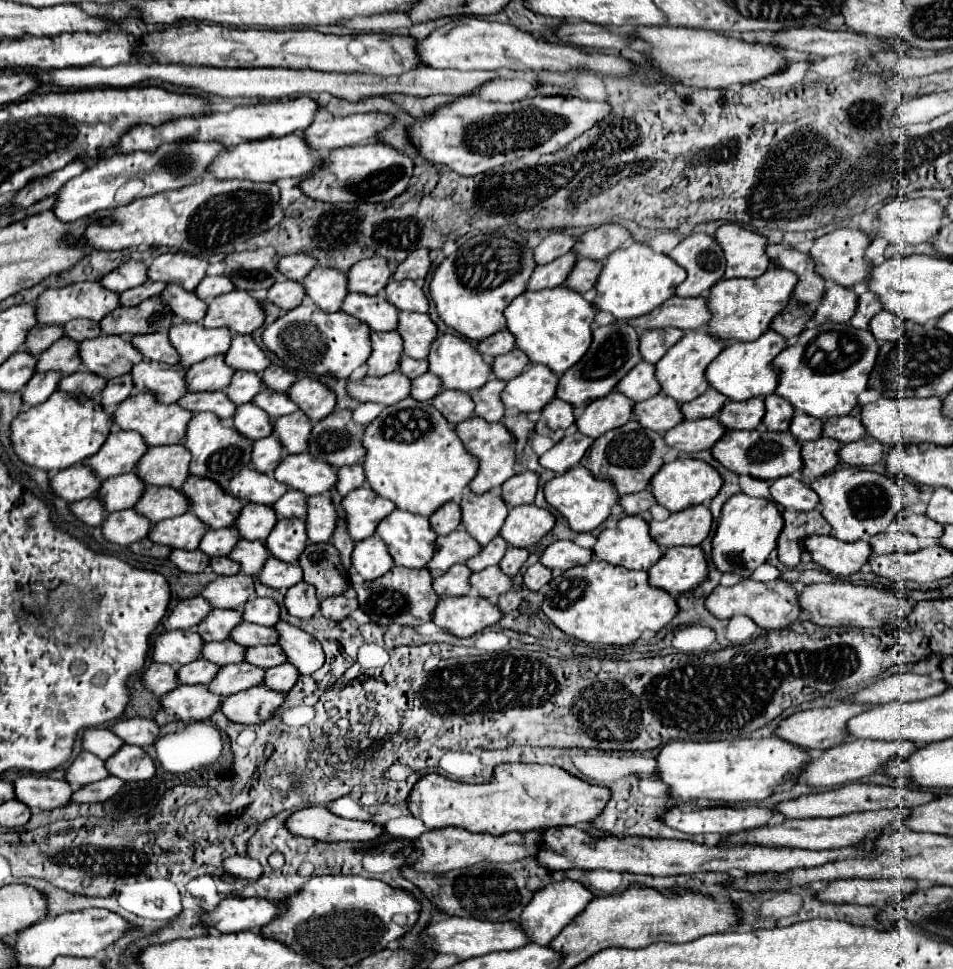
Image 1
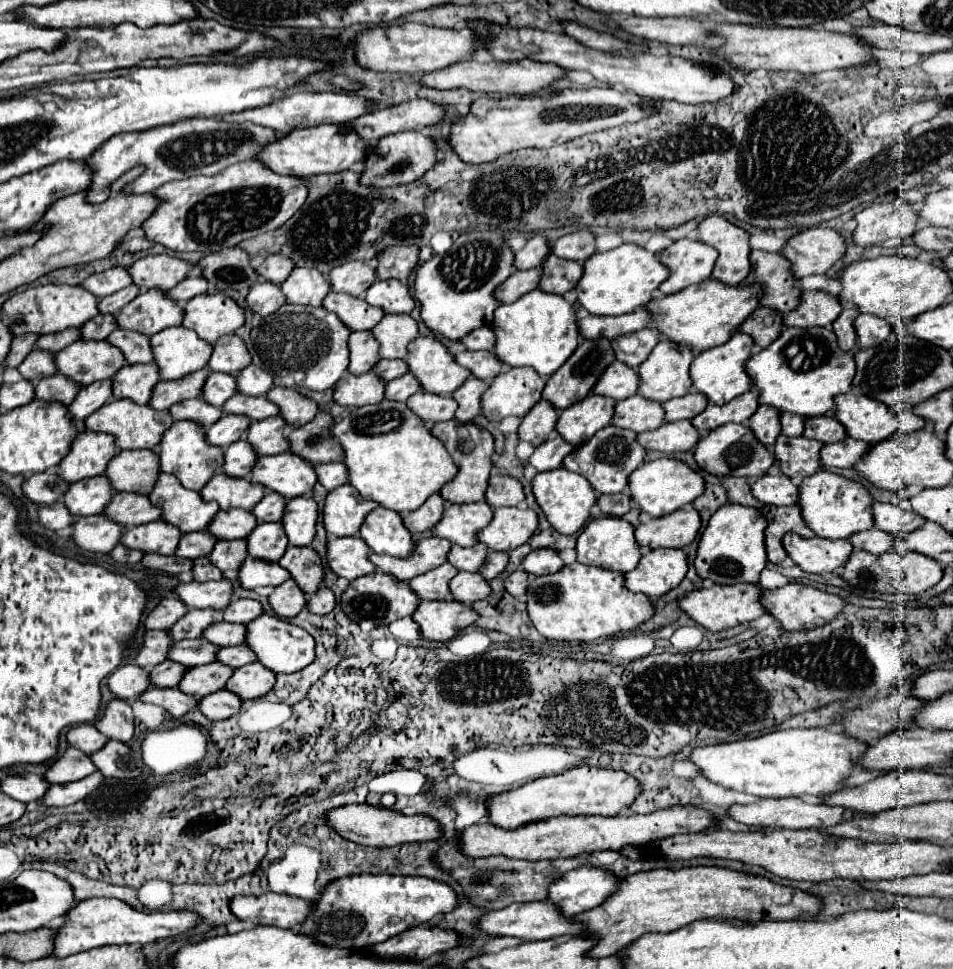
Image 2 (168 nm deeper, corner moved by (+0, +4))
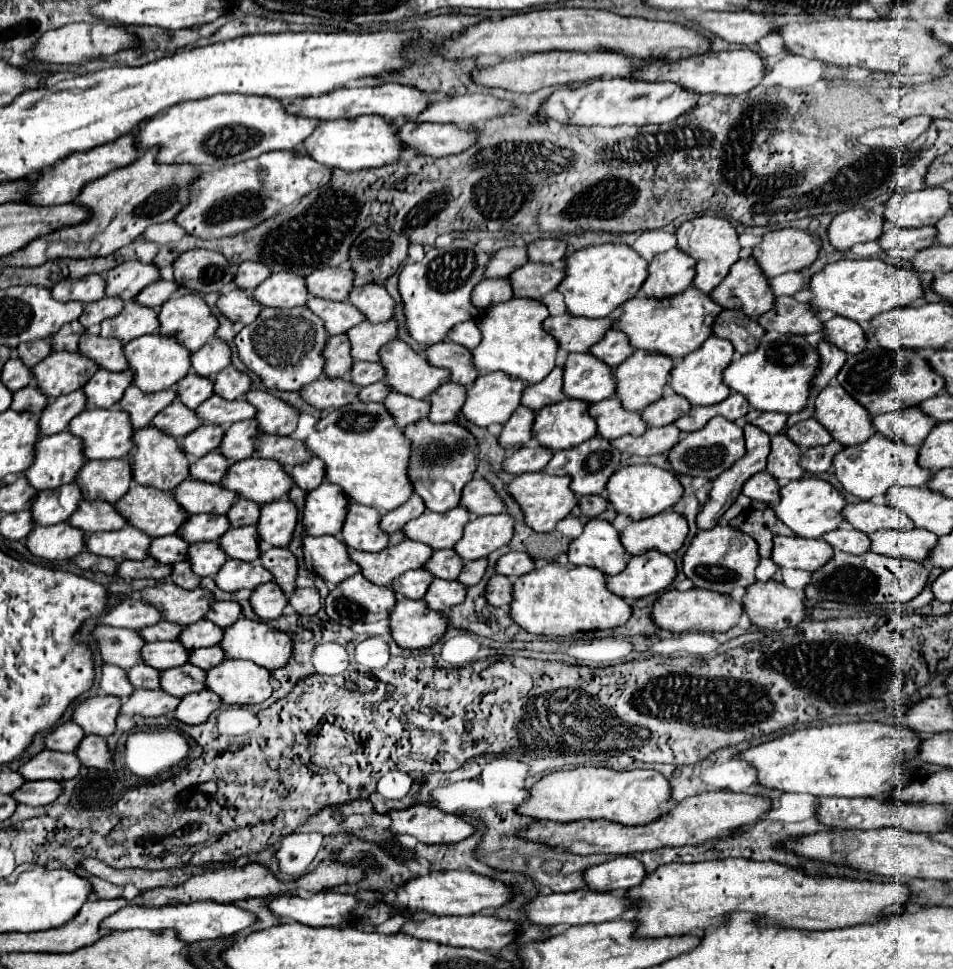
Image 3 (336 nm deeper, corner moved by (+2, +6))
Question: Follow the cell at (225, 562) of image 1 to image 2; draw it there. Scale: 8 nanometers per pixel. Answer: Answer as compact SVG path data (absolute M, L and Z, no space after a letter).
M199 557L195 559L195 565L193 565L193 573L195 573L195 581L221 581L223 579L223 573L211 563L209 557Z

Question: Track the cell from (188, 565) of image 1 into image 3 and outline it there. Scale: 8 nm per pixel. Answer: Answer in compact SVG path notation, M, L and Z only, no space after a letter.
M155 559L143 561L121 561L117 565L117 577L131 581L131 579L165 579L169 577L169 565L157 563Z

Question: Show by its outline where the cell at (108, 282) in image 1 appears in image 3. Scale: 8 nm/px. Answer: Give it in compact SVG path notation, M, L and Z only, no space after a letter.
M87 275L81 279L61 279L51 287L51 297L57 301L79 301L79 303L93 303L105 297L101 275Z

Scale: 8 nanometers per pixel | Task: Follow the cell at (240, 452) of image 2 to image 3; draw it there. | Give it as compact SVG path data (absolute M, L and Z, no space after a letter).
M213 451L213 453L207 453L205 457L199 457L197 461L189 465L189 477L197 481L205 481L205 483L217 483L217 479L225 475L225 467L229 467L229 461L221 459L221 455Z

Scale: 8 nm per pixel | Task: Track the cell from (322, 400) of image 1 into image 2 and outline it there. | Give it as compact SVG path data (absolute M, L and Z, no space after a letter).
M273 387L267 393L267 399L271 399L273 403L281 407L281 415L291 427L301 427L309 423L319 409L313 399L301 395L295 389L287 389L287 387Z

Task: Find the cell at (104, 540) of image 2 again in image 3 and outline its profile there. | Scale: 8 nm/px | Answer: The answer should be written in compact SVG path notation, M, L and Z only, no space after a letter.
M69 523L33 527L33 531L27 535L25 547L39 559L61 561L85 551L85 535L81 535L81 531L73 531Z

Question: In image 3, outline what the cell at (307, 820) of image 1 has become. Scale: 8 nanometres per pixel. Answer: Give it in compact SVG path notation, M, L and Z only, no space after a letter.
M413 805L401 811L389 811L393 825L393 833L413 835L417 841L433 845L429 841L439 843L457 843L475 833L475 827L459 815L451 815L433 805Z

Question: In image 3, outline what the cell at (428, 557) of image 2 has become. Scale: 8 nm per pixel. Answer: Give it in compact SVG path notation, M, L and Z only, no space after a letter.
M405 539L399 545L385 547L379 553L349 551L349 557L361 567L361 573L367 581L375 585L389 585L397 575L423 567L431 553L433 551L429 551L429 547L421 543L409 543L409 539Z

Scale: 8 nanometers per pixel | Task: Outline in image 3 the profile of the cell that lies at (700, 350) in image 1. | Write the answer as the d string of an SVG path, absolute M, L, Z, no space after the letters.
M633 351L619 367L613 369L615 395L625 411L643 411L649 403L663 397L665 383L673 361L665 355L649 355L649 351Z

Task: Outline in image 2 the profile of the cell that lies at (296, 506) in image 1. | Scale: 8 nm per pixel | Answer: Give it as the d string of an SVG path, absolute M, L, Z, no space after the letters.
M267 491L265 497L259 501L259 505L255 505L253 513L255 513L259 523L263 523L263 521L281 521L285 505L287 505L287 499L283 499L283 495Z

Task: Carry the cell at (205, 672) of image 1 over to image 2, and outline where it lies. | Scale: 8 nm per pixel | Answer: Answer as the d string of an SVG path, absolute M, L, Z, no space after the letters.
M167 659L167 661L159 663L157 667L153 667L151 681L155 687L177 687L185 673L187 673L185 665L179 665L177 661Z

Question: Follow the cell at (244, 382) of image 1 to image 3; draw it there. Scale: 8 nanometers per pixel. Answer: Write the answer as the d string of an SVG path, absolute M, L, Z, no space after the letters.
M193 371L177 383L177 397L189 409L197 409L211 395L213 395L213 387L209 379L201 379L199 375L193 375Z

